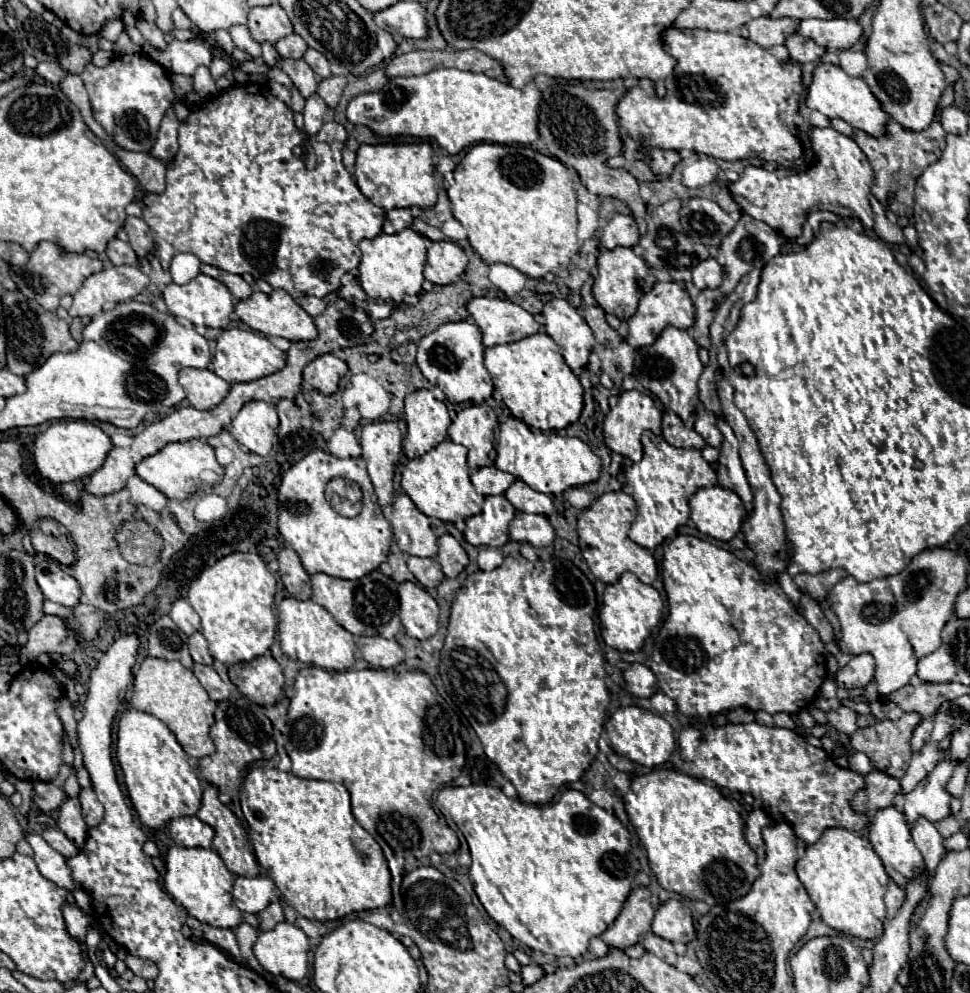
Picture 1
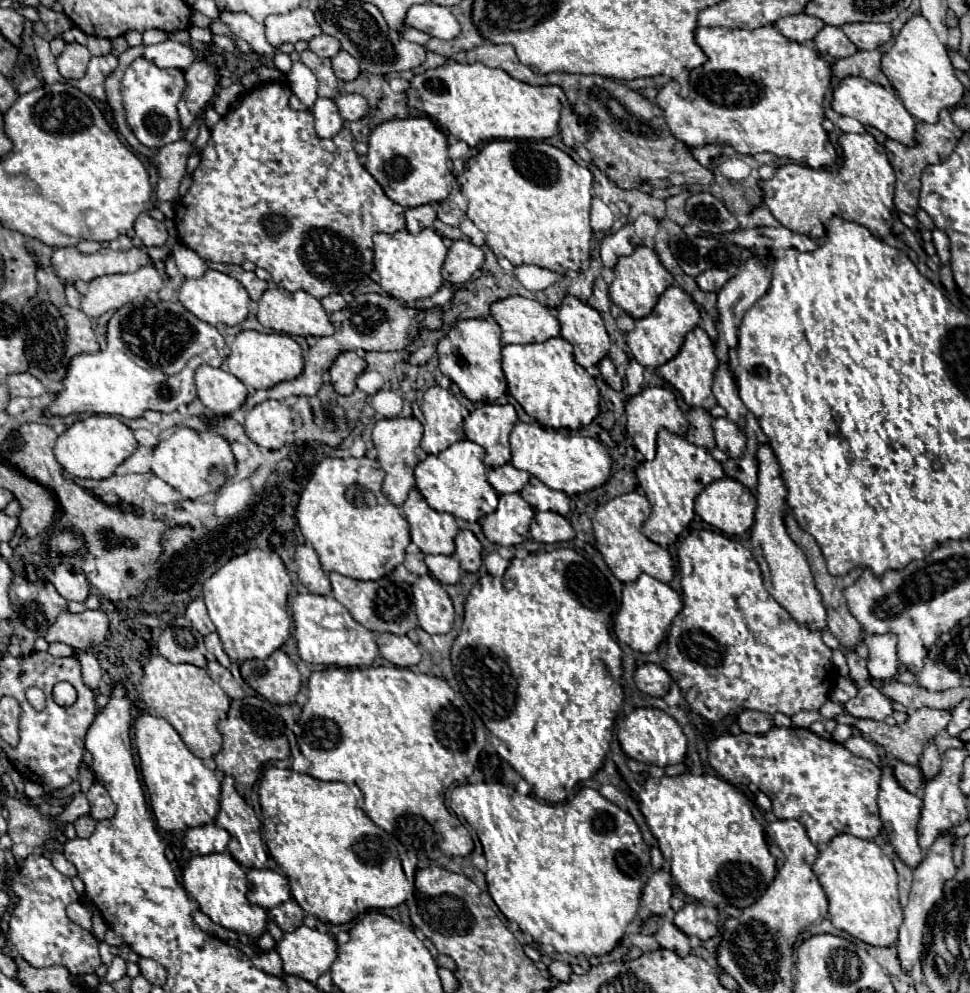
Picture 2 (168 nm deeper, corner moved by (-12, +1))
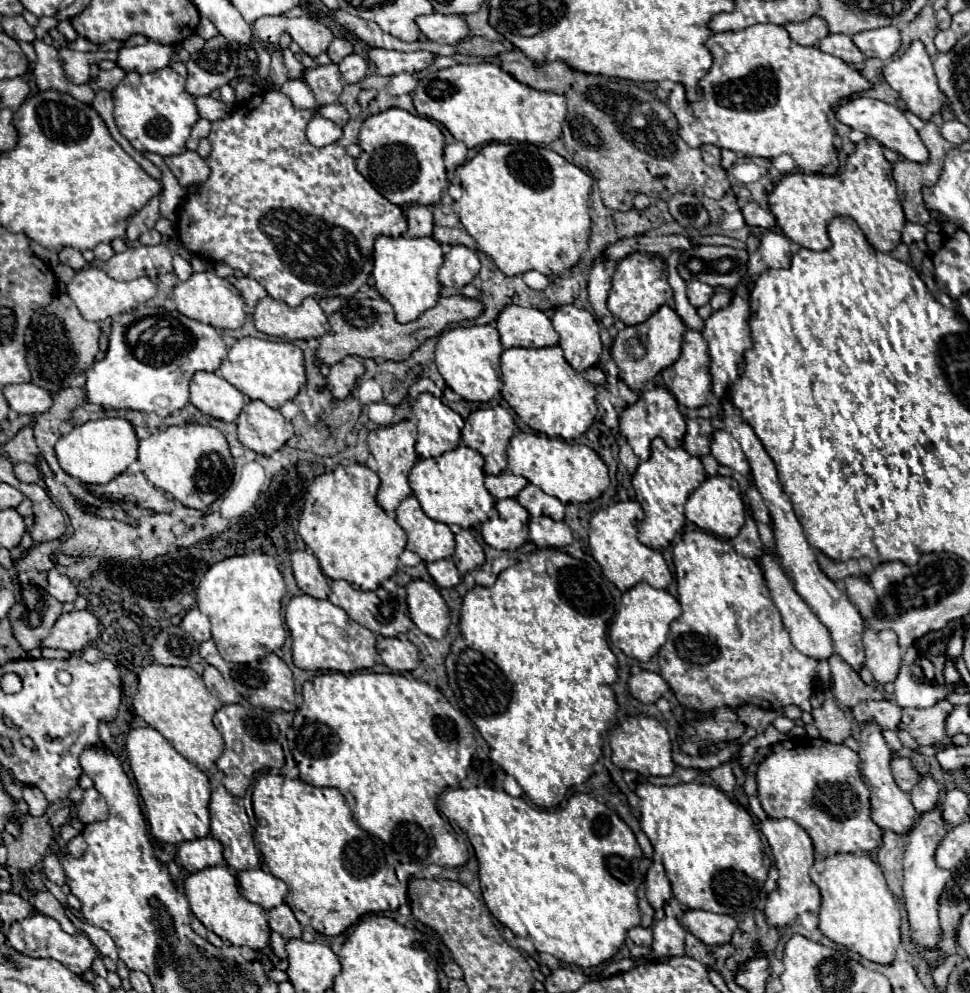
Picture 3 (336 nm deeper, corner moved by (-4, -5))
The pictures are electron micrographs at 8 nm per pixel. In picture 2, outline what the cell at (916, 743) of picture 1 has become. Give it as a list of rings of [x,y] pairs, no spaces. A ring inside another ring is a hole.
[[[928,743],[926,749],[922,751],[920,769],[922,769],[924,779],[932,779],[934,775],[938,775],[938,771],[940,771],[940,753],[938,753],[934,743]]]

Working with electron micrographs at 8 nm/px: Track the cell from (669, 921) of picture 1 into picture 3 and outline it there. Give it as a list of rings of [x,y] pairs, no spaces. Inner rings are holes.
[[[686,911],[682,925],[704,945],[722,945],[730,941],[736,929],[736,919],[708,911]]]

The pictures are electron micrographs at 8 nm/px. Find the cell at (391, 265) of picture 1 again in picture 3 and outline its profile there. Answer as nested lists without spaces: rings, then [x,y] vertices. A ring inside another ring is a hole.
[[[378,237],[374,241],[374,287],[394,307],[400,323],[414,321],[424,309],[436,305],[442,285],[438,283],[438,267],[444,261],[440,243],[432,237]]]

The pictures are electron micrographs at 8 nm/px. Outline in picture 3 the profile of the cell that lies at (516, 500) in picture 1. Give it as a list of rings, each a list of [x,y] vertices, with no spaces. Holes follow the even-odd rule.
[[[528,483],[520,493],[518,493],[518,503],[528,509],[530,515],[548,515],[554,521],[562,521],[564,517],[564,505],[560,499],[546,495],[540,487]]]

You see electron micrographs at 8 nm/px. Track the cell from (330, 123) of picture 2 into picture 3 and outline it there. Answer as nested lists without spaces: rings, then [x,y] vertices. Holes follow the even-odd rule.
[[[318,111],[310,119],[306,127],[306,137],[314,147],[324,147],[330,143],[336,143],[342,137],[342,127],[332,123],[330,119],[324,119]]]

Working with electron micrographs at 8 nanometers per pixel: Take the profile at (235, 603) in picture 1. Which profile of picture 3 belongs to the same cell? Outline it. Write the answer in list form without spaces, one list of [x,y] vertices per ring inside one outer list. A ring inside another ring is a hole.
[[[248,553],[212,565],[202,577],[196,601],[212,623],[212,639],[224,661],[252,663],[284,645],[286,629],[282,617],[284,577],[276,561],[264,553]]]

